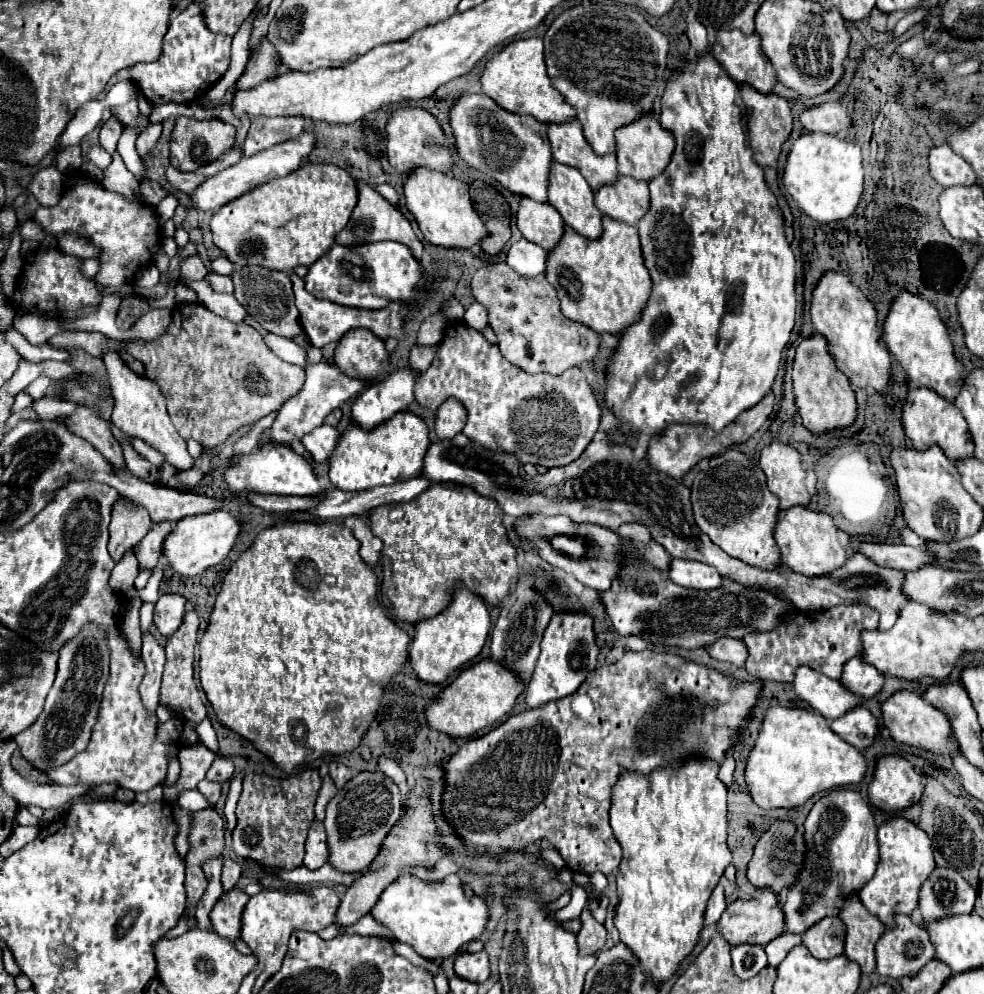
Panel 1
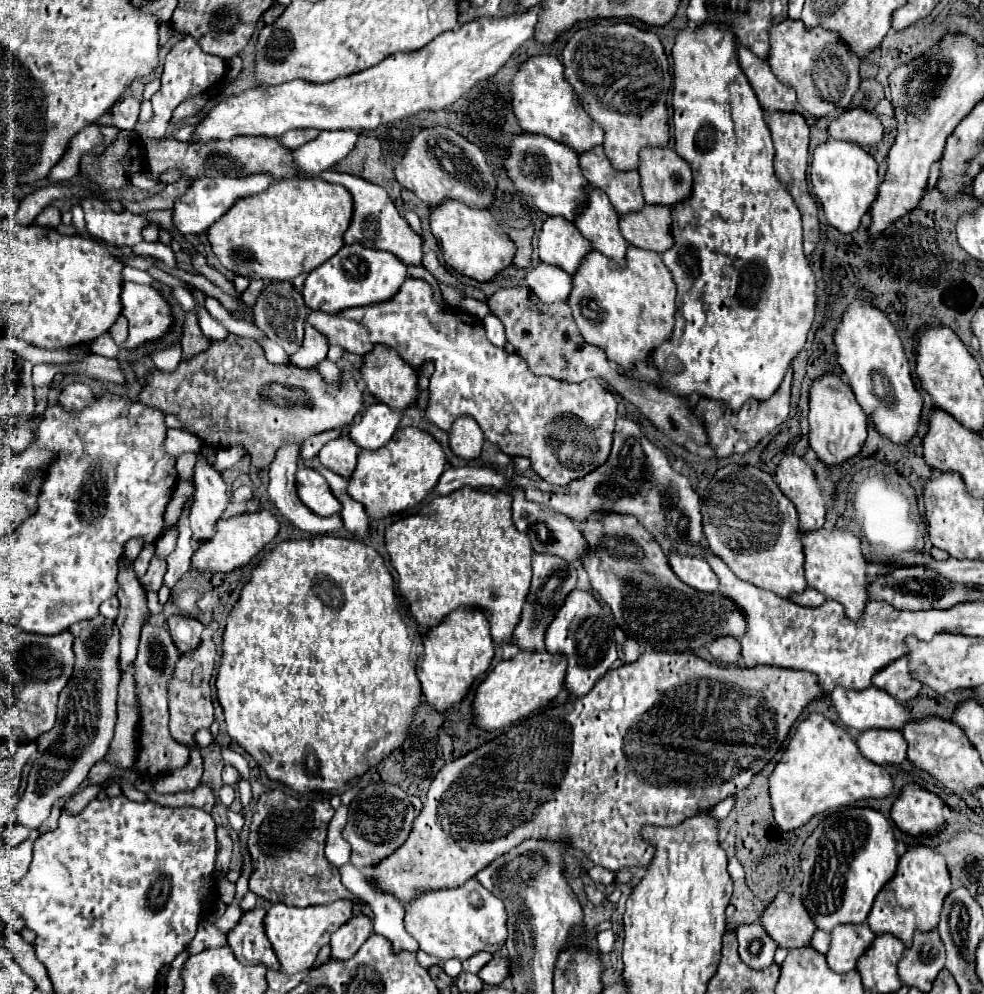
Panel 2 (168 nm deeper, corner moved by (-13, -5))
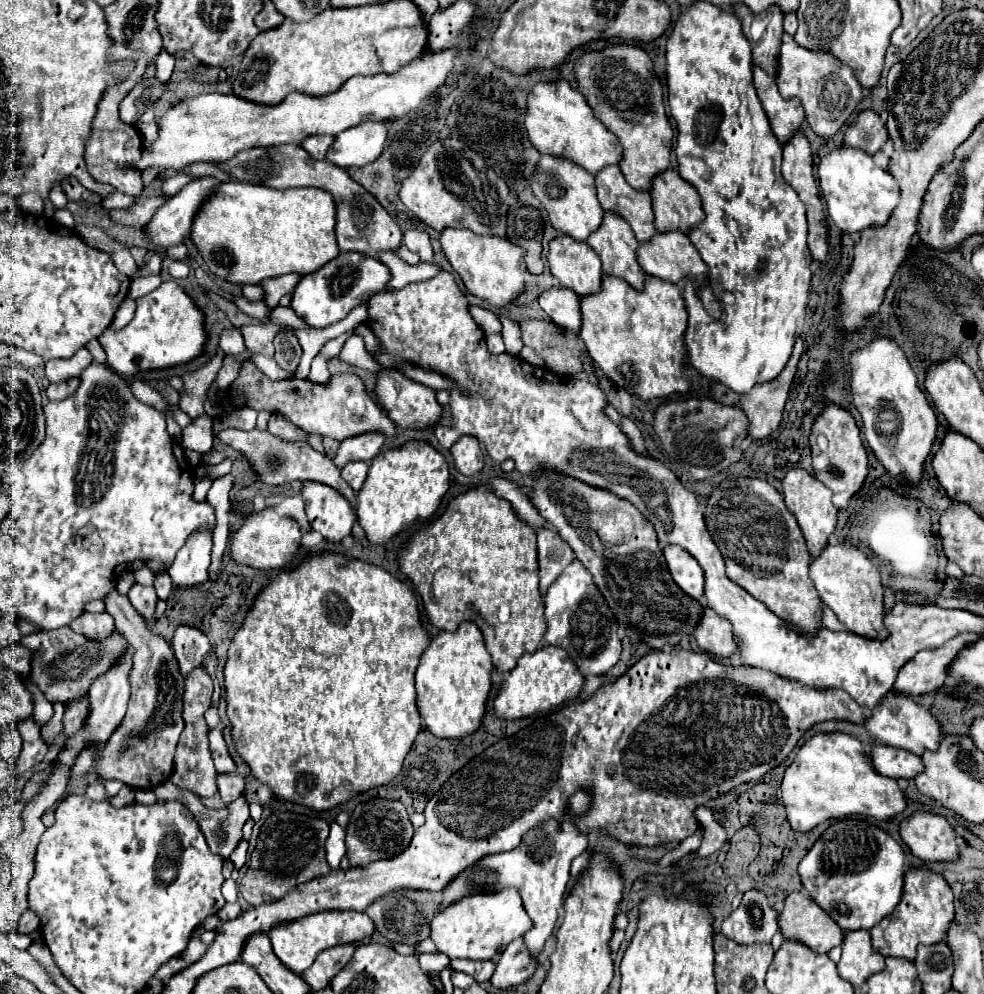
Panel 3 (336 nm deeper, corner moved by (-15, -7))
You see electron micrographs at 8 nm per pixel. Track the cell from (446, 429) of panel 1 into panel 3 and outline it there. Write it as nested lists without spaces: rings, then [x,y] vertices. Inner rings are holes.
[[[461,436],[457,444],[451,448],[451,456],[455,468],[465,476],[475,476],[483,468],[483,454],[479,448],[479,440],[473,436]]]

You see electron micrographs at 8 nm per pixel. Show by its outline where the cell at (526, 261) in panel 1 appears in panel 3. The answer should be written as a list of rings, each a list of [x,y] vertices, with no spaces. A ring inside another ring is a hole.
[[[553,286],[539,296],[539,306],[553,320],[553,324],[565,328],[571,334],[579,334],[581,328],[581,302],[575,292]]]

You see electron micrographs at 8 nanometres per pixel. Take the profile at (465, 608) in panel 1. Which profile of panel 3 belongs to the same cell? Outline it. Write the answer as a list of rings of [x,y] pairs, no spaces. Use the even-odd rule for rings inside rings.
[[[463,622],[455,632],[439,632],[423,652],[417,672],[417,708],[423,726],[437,738],[465,738],[479,730],[491,692],[493,662],[483,634],[473,622]]]

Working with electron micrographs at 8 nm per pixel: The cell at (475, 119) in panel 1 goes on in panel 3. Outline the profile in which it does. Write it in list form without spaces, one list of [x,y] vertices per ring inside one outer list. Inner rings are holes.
[[[541,156],[541,162],[533,174],[531,188],[541,200],[543,208],[549,212],[549,220],[557,232],[585,242],[587,236],[599,228],[605,212],[597,200],[595,178],[587,174],[585,168],[563,158],[557,160],[555,156]]]

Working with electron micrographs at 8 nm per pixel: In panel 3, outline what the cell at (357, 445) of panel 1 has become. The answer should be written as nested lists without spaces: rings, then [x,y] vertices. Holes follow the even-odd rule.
[[[409,442],[373,458],[367,480],[357,494],[359,524],[371,544],[387,544],[413,522],[429,520],[441,506],[449,490],[449,470],[445,458],[427,442]]]

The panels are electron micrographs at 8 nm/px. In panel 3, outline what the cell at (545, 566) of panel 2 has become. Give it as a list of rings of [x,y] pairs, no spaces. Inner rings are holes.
[[[539,528],[537,530],[537,546],[539,546],[539,578],[541,578],[541,592],[545,594],[549,584],[563,572],[575,554],[571,552],[569,544],[555,532],[553,528]]]

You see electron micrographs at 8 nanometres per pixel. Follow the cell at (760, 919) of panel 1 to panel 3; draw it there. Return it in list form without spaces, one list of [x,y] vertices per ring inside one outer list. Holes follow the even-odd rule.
[[[791,892],[779,916],[779,930],[785,938],[801,940],[817,954],[843,944],[845,932],[805,892]]]

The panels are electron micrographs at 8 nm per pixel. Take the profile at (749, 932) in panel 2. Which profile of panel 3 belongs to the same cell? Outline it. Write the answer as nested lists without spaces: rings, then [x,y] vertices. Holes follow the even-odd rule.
[[[747,890],[741,906],[727,920],[723,920],[721,932],[739,944],[765,944],[771,942],[773,934],[779,930],[777,916],[779,914],[773,906],[769,906],[765,892]]]

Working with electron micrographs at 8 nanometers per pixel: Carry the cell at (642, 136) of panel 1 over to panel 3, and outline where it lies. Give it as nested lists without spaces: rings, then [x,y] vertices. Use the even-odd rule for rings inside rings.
[[[663,172],[653,180],[653,212],[657,232],[683,232],[703,222],[703,208],[697,190],[681,180],[677,172]]]

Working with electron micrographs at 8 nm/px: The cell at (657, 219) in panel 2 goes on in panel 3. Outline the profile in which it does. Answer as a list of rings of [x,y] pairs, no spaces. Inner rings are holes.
[[[657,232],[657,234],[651,238],[651,242],[639,244],[637,260],[639,260],[641,268],[643,268],[649,276],[655,276],[655,278],[659,278],[659,280],[663,280],[663,282],[671,282],[671,284],[681,286],[685,278],[695,280],[695,282],[697,282],[697,296],[701,298],[705,310],[709,312],[709,316],[713,316],[715,320],[719,320],[719,316],[721,316],[721,302],[719,302],[719,298],[713,294],[713,290],[709,288],[709,284],[707,284],[707,280],[709,280],[709,276],[707,276],[707,264],[703,264],[699,252],[695,250],[695,246],[691,244],[691,240],[689,240],[685,234],[681,234],[681,232],[659,234],[659,232]]]

